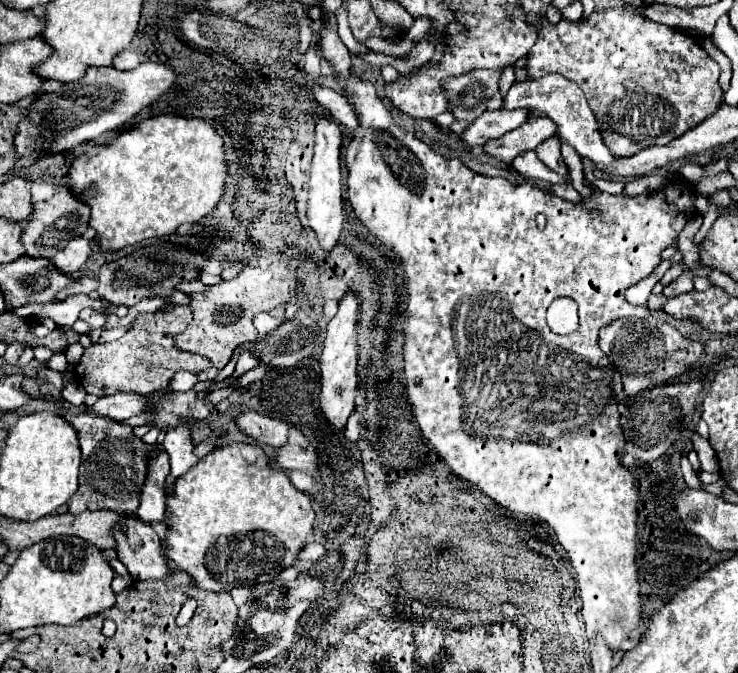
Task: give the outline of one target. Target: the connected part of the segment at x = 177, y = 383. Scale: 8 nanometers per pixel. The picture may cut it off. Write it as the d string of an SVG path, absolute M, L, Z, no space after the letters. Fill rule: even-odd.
M180 370L175 374L169 385L165 389L170 389L172 391L185 392L193 388L193 386L199 382L196 375Z

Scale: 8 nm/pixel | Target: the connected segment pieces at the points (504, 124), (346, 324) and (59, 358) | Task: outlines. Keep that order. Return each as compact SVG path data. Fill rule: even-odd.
M486 110L478 120L474 120L474 124L470 124L460 134L460 138L468 148L482 146L482 144L486 144L486 140L498 138L498 136L518 128L518 124L524 124L526 118L528 118L528 112L502 112L502 110L490 112L490 110Z
M346 294L340 302L336 316L330 320L324 340L324 350L320 356L320 412L322 418L330 424L332 432L340 432L346 426L348 416L354 410L354 392L358 386L356 374L356 314L360 300L354 294Z
M56 352L56 354L54 354L54 356L52 356L48 362L44 362L42 366L50 368L50 370L56 370L56 372L64 372L64 370L68 370L68 368L70 368L62 352Z

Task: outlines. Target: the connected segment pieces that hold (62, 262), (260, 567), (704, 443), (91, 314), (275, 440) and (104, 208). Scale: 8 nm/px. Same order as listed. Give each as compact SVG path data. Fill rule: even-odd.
M74 238L66 244L66 248L58 250L58 254L54 256L52 264L58 272L66 274L66 276L74 276L76 272L80 272L86 264L86 260L92 254L92 240L86 238Z
M228 444L228 446L214 448L210 454L206 454L204 458L200 458L198 464L194 464L186 474L182 474L182 476L174 482L174 490L172 490L170 494L166 494L166 518L162 520L162 524L168 528L168 532L166 532L164 540L162 540L162 548L164 548L164 556L166 556L170 562L174 562L176 568L188 572L188 576L192 578L192 584L194 584L196 588L210 590L210 592L222 592L222 590L224 590L224 592L230 592L232 588L270 582L270 580L272 580L274 576L278 576L284 568L290 568L292 562L296 562L298 552L302 550L302 544L304 544L306 540L310 540L312 534L314 534L314 528L312 528L314 520L316 520L316 512L312 510L310 498L308 498L304 492L296 490L296 488L290 484L290 480L288 480L288 476L286 476L284 472L270 468L268 458L266 458L264 450L262 450L258 444ZM256 542L270 542L268 548L258 548L258 550L262 550L262 552L258 552L260 558L252 556L252 554L256 554Z
M694 433L691 440L694 450L697 452L699 457L701 470L706 472L719 472L720 468L718 466L718 460L709 441L697 433Z
M82 310L80 320L84 320L90 326L90 330L96 330L106 322L106 316L100 312L94 312L94 310Z
M244 412L244 414L236 416L234 422L246 436L256 440L258 444L272 446L272 448L286 444L286 436L290 430L288 424L268 418L268 416L260 416L256 412Z
M180 116L146 118L134 128L122 132L116 140L102 146L92 146L86 154L72 160L66 186L90 206L88 226L96 232L96 242L102 252L118 252L126 246L138 244L148 238L162 238L174 234L182 224L192 224L216 208L226 180L224 142L214 128L204 120L184 120Z

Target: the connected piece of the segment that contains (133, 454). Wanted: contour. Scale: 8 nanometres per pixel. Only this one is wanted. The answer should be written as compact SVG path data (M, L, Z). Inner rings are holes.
M60 406L66 412L66 420L78 432L78 442L82 450L80 464L80 486L70 498L68 508L72 514L90 510L112 510L112 512L130 512L138 508L138 496L142 490L142 480L146 478L146 458L154 446L144 444L132 434L132 426L124 426L116 420L106 420L102 416L90 416L82 408Z

